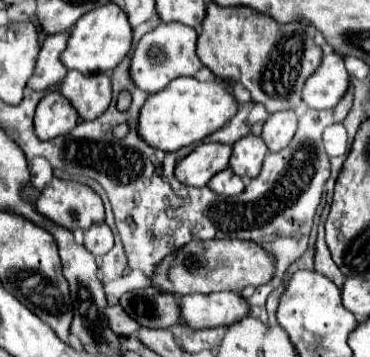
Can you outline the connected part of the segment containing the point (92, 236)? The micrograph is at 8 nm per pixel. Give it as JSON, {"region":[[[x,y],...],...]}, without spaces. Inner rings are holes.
{"region":[[[106,223],[92,225],[90,229],[84,231],[84,247],[94,255],[94,257],[104,257],[114,245],[112,231]]]}

